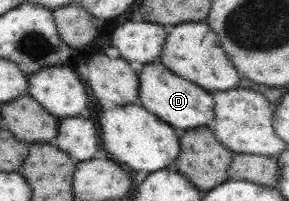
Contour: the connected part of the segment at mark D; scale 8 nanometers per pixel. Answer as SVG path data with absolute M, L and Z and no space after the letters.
M144 65L138 73L138 99L140 105L156 115L160 121L168 123L176 129L190 129L204 125L208 119L212 119L212 99L206 90L192 85L185 79L172 75L166 67L158 65Z

